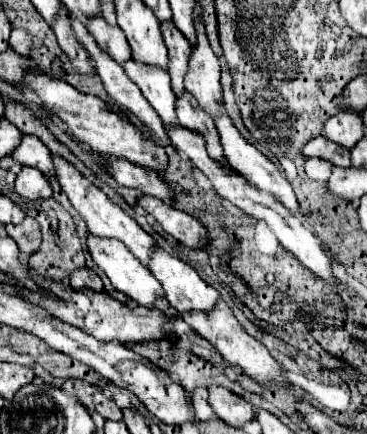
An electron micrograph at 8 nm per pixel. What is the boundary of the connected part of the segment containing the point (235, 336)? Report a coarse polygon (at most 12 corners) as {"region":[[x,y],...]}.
{"region":[[222,299],[186,313],[230,365],[258,383],[286,383],[280,363]]}

